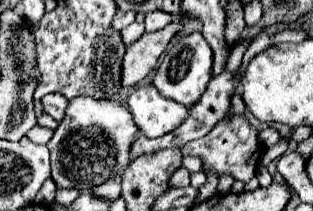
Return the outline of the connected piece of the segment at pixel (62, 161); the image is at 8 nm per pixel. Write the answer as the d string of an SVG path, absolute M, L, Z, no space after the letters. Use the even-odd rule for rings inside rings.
M91 97L71 99L65 119L59 123L57 131L47 143L51 151L51 179L57 187L87 191L91 185L101 185L111 177L121 177L123 169L127 167L131 141L137 133L139 129L135 129L131 113L125 105Z

